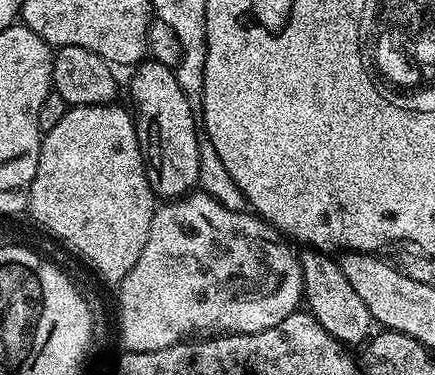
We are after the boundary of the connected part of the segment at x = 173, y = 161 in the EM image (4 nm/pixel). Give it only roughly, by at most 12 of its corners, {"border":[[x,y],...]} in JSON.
{"border":[[149,58],[129,96],[149,189],[198,187],[195,108],[172,67]]}

